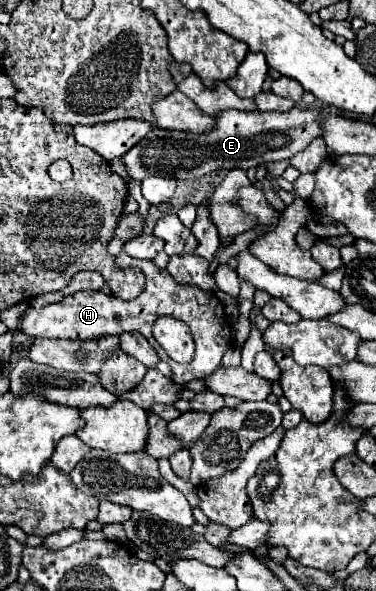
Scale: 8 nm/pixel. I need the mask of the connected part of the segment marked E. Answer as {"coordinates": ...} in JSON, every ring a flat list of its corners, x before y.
{"coordinates":[[336,107,324,109,290,109,286,113,260,113,260,111,236,111,226,109,218,113,214,119,214,131,206,131,206,135,194,135,188,131,166,131,154,127,142,143,134,145,126,155,122,155,122,163,126,165,128,175,134,181,142,181,150,175,162,175,176,181,198,181,214,171,230,171,230,169,250,169,266,161,282,161,290,159,298,151,302,151,312,139,322,135,320,125,316,123,318,113,342,113]]}

